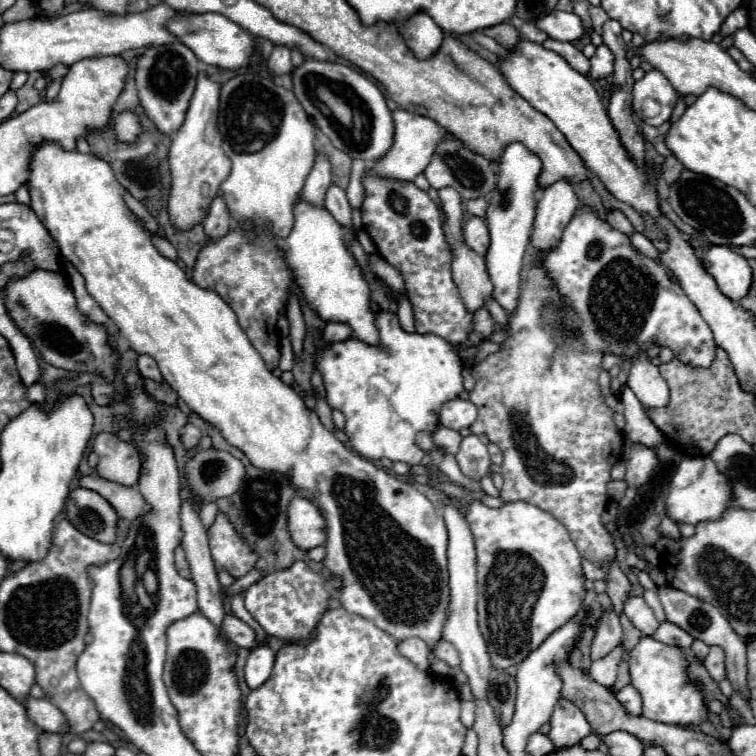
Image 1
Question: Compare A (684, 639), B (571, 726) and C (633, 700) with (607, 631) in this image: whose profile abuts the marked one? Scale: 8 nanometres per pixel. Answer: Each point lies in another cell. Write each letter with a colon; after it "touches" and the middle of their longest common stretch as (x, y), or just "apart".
A: apart
B: apart
C: apart

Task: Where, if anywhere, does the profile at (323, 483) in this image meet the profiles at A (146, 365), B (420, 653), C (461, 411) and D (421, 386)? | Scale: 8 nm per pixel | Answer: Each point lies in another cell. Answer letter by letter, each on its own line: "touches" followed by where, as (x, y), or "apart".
A: touches (155, 363)
B: touches (419, 639)
C: apart
D: touches (359, 454)

